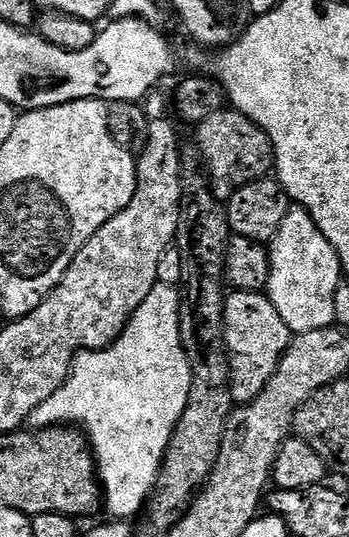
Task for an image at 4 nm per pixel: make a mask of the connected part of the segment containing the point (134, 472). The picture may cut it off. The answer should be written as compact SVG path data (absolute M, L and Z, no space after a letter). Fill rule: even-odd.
M161 283L155 285L154 290L148 295L148 299L144 299L144 303L140 303L137 311L130 316L130 322L126 325L124 332L106 349L83 349L75 357L74 366L70 369L70 376L66 378L66 382L60 387L60 391L56 391L56 395L52 395L52 399L44 399L44 403L40 403L40 407L36 407L36 411L30 416L29 424L34 427L66 427L73 423L84 430L90 447L94 451L94 459L98 466L98 480L104 494L104 509L107 509L111 513L109 516L114 519L134 519L137 513L139 516L145 510L151 493L158 485L158 474L162 471L162 461L166 457L170 440L184 415L184 407L188 407L188 391L192 387L192 371L188 367L188 359L180 339L179 304L180 293L175 286Z

